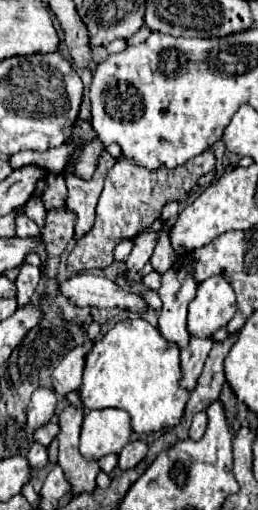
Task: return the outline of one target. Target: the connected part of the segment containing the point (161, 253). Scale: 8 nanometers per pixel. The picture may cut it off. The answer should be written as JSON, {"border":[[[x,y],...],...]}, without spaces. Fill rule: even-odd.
{"border":[[[157,220],[149,230],[159,230],[161,232],[159,242],[157,242],[157,246],[153,250],[153,256],[151,256],[151,266],[159,274],[163,274],[163,272],[167,272],[173,266],[177,254],[175,254],[171,242],[169,242],[169,230],[165,230],[165,222],[163,220]]]}

